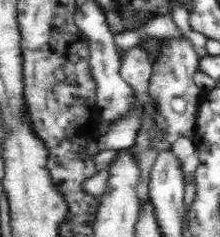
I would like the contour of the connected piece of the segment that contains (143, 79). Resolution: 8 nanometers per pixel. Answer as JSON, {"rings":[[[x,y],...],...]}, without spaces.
{"rings":[[[134,46],[123,52],[119,73],[121,78],[131,86],[136,99],[144,105],[153,103],[153,98],[148,94],[152,66],[151,58],[139,46]]]}

